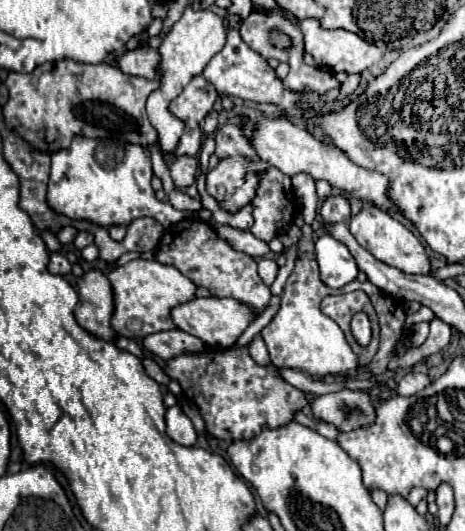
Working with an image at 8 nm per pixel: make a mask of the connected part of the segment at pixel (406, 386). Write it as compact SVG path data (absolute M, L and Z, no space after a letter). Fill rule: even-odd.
M410 371L408 377L400 379L400 391L398 395L402 397L410 397L416 395L418 391L422 391L424 387L430 385L430 377L426 373L418 373L418 371Z

